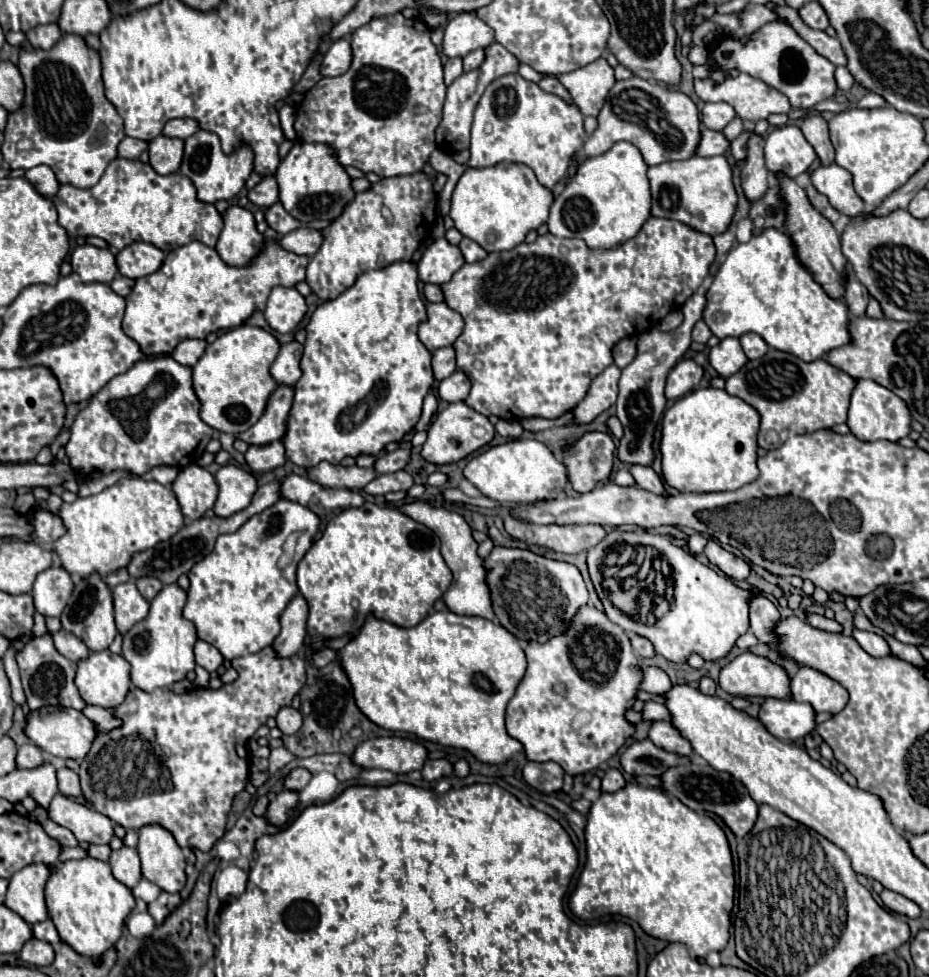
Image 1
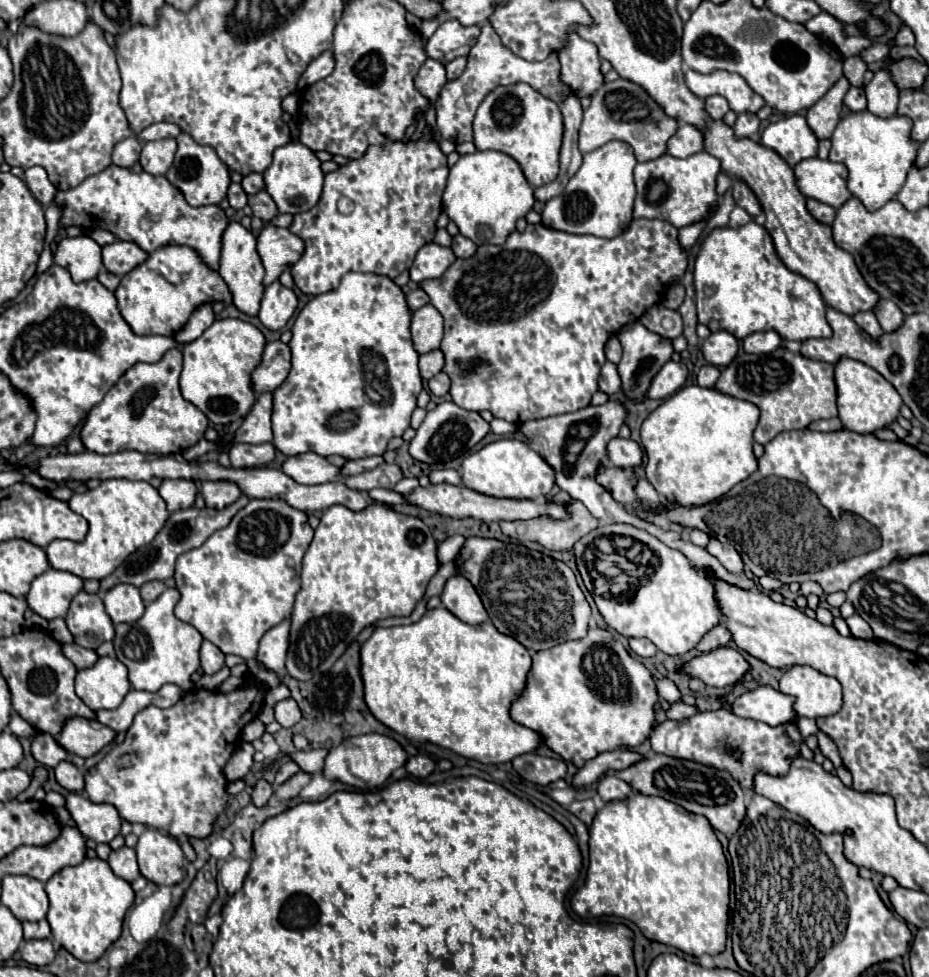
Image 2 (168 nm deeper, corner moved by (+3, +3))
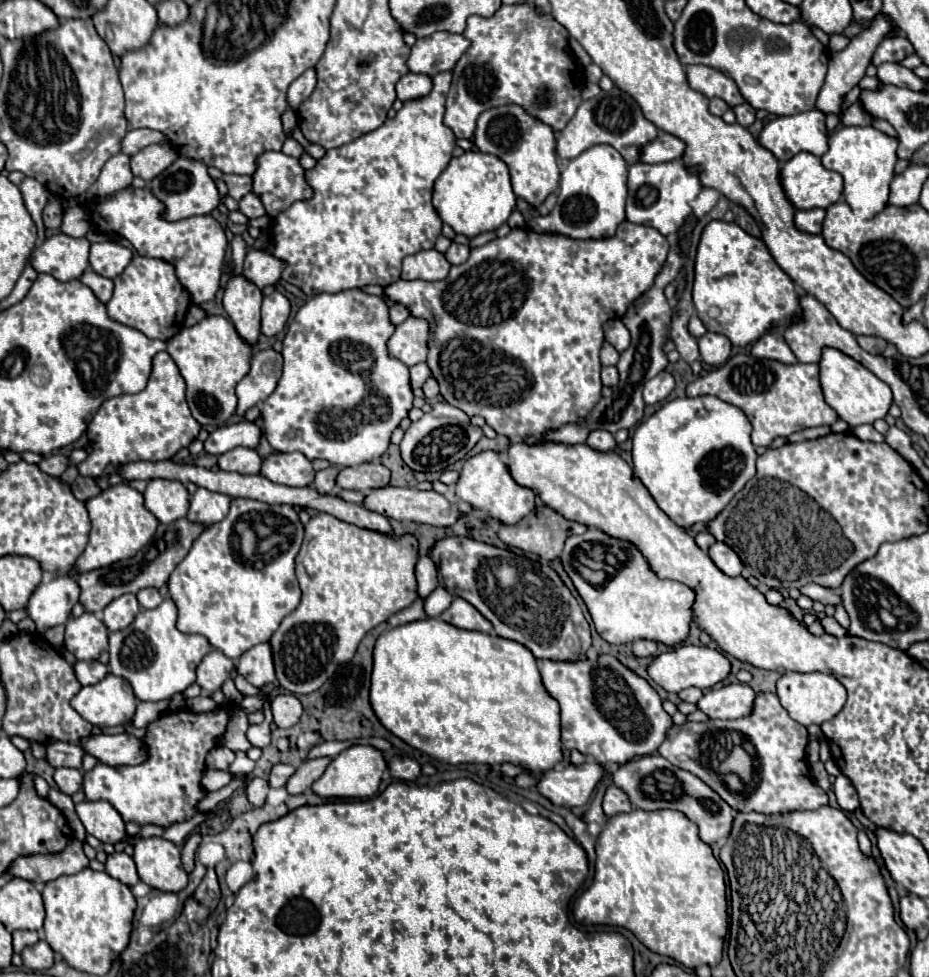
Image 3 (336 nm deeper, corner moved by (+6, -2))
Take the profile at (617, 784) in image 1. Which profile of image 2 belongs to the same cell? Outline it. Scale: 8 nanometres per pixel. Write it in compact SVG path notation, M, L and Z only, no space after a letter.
M603 776L603 778L599 780L597 792L599 792L599 796L601 796L603 802L625 800L627 796L633 794L631 786L629 786L627 782L623 782L621 778L617 778L617 776Z

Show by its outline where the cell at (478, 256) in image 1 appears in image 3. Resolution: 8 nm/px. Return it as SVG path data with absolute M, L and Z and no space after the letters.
M452 243L450 249L446 251L446 259L452 263L452 265L460 265L468 259L470 255L470 247L468 245L458 245L458 243Z

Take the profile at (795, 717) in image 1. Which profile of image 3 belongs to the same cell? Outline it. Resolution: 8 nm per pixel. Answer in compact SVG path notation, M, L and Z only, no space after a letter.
M724 685L710 689L696 703L710 719L740 719L752 713L756 691L750 685Z

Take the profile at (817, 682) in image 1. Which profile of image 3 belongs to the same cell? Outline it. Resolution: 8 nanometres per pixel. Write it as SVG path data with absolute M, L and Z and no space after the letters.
M784 673L778 683L778 699L782 703L782 707L788 711L788 715L798 721L800 725L820 725L828 719L834 719L844 703L846 703L846 689L844 685L832 677L832 675L824 675L824 673Z

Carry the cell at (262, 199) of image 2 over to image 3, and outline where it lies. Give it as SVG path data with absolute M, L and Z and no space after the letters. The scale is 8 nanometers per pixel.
M248 193L240 199L240 211L248 217L248 219L258 219L262 215L266 215L266 209L262 205L262 201L258 199L256 193Z

